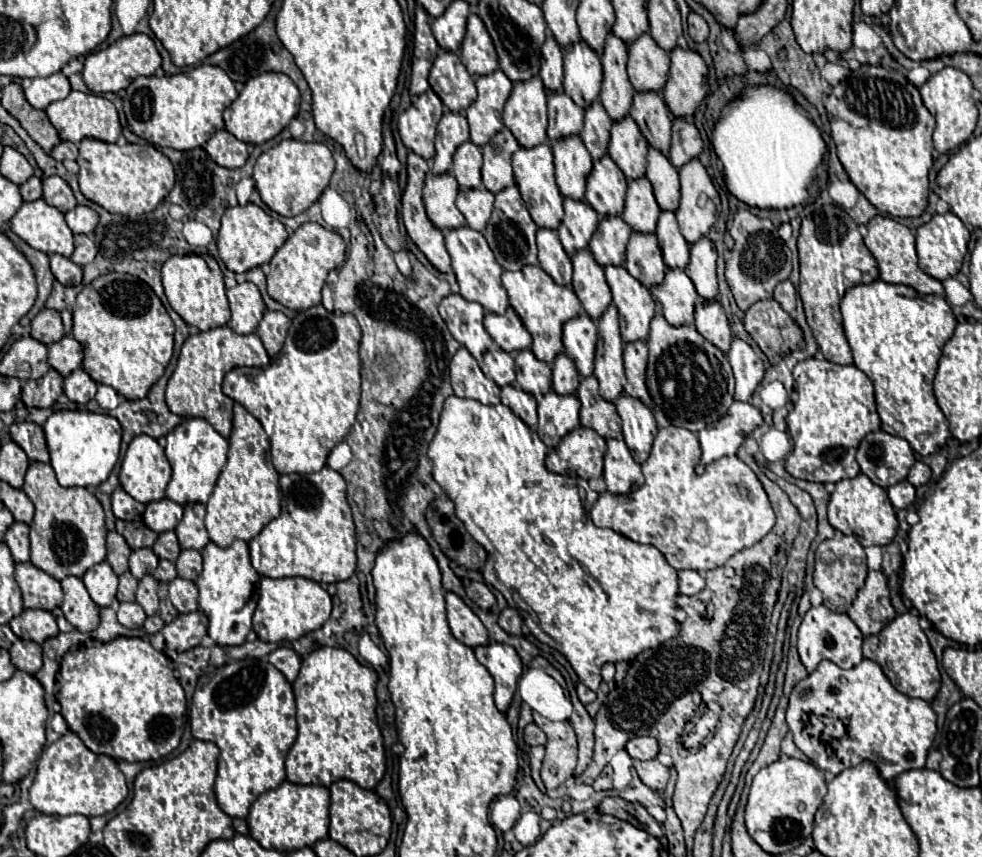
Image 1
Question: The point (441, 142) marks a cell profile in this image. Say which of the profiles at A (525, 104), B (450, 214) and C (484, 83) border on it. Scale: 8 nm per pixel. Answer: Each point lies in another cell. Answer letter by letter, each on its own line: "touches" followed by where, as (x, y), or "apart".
A: apart
B: touches (439, 174)
C: touches (468, 125)

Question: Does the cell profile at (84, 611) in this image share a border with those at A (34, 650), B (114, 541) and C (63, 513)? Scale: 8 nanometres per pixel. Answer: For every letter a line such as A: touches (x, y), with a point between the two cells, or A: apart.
A: apart
B: apart
C: touches (72, 575)

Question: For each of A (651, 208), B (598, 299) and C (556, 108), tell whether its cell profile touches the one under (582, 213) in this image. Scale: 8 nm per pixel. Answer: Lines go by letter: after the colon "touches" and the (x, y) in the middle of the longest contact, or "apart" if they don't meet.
A: apart
B: touches (579, 250)
C: apart

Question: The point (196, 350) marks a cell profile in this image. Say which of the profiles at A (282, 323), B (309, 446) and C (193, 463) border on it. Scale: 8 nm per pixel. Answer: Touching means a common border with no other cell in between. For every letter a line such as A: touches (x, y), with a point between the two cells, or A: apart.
A: touches (263, 344)
B: touches (234, 368)
C: touches (209, 424)

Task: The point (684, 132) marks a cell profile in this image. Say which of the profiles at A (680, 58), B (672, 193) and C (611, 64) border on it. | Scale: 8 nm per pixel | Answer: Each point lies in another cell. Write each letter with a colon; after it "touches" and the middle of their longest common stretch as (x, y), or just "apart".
A: touches (681, 118)
B: touches (672, 164)
C: apart

